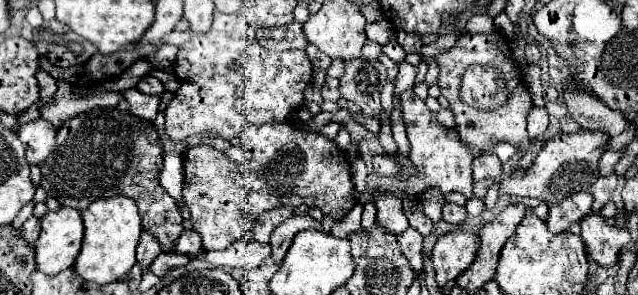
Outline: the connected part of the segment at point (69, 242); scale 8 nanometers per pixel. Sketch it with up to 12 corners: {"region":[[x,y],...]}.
{"region":[[47,212],[35,242],[37,270],[73,266],[83,238],[81,214]]}

